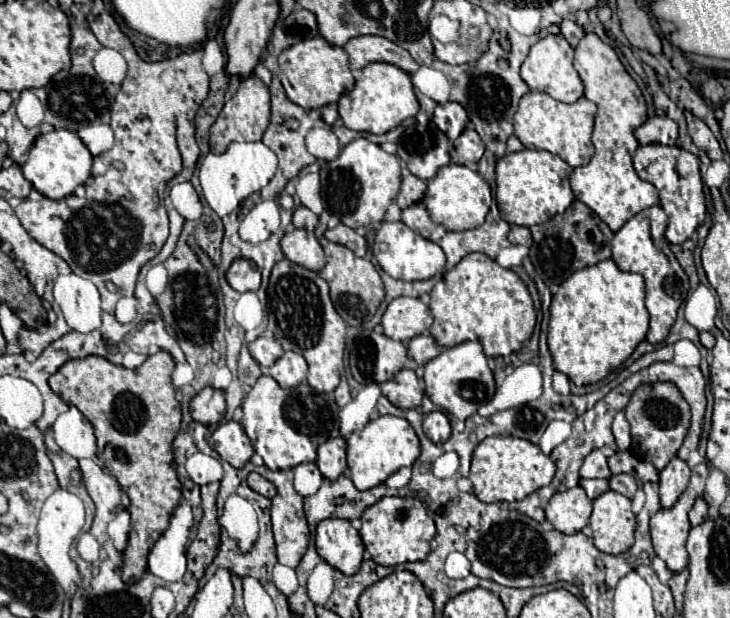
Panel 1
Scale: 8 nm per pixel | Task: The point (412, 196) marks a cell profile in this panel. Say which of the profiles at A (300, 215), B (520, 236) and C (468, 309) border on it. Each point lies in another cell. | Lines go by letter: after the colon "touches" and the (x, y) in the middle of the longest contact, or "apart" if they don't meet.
A: apart
B: apart
C: apart

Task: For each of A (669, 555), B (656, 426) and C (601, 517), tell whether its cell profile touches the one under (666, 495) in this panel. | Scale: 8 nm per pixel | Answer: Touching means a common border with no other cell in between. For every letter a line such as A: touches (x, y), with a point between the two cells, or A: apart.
A: touches (681, 492)
B: touches (667, 462)
C: apart

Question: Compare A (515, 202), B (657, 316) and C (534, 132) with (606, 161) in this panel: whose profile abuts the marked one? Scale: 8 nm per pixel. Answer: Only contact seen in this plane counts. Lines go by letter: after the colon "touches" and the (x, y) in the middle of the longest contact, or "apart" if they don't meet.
A: touches (570, 184)
B: touches (635, 214)
C: touches (592, 131)

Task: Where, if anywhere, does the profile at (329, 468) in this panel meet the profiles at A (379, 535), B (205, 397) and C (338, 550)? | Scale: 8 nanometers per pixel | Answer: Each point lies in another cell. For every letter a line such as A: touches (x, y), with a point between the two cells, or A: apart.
A: apart
B: apart
C: apart

